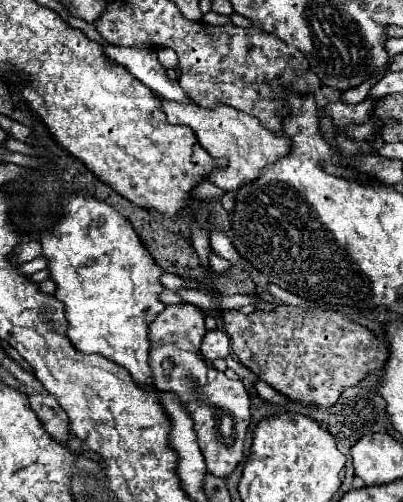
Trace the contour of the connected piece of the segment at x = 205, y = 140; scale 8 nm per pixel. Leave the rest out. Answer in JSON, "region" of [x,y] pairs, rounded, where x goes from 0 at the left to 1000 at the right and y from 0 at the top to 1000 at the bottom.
{"region":[[[400,195],[400,211],[419,235],[424,247],[464,247],[479,255],[494,287],[533,315],[533,319],[558,319],[563,335],[538,339],[519,351],[519,363],[543,371],[558,382],[588,382],[608,363],[628,363],[648,351],[648,339],[663,327],[677,327],[682,319],[702,315],[722,299],[722,283],[712,271],[682,271],[663,255],[648,251],[648,243],[598,219],[578,219],[568,211],[538,211],[533,219],[509,219],[489,207],[444,207],[444,203],[419,203]]]}

